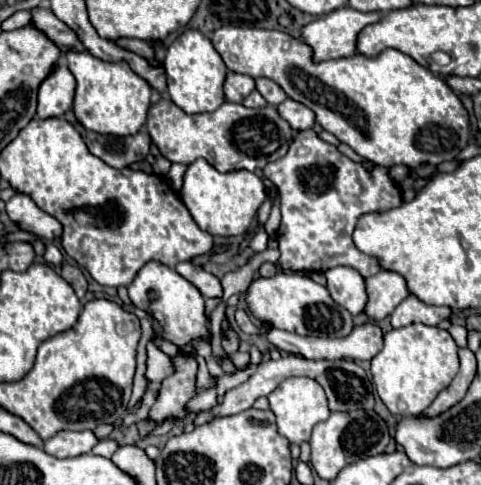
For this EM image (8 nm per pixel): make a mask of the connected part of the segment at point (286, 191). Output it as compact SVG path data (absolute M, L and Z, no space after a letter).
M312 129L300 131L294 135L294 141L288 147L288 153L278 161L266 165L264 175L280 189L280 211L282 221L278 227L278 251L280 257L274 263L284 271L328 271L338 265L346 265L356 269L364 279L376 275L378 261L374 257L366 257L358 253L352 243L352 231L362 213L372 213L374 209L394 209L394 205L402 203L402 191L396 181L390 177L388 167L376 165L376 169L366 169L362 163L356 163L342 155L334 145L322 141Z

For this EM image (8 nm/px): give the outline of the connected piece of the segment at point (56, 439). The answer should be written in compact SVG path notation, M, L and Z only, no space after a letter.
M58 431L54 437L44 441L44 451L52 457L76 457L90 453L92 447L98 443L92 431Z

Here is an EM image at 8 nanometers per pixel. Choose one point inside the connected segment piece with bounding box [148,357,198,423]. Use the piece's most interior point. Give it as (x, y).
(176, 391)

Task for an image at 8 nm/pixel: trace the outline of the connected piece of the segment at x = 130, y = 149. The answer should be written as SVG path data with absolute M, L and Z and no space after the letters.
M146 127L128 137L100 135L88 131L84 141L92 155L100 157L104 163L108 163L114 169L122 169L136 161L142 161L150 151L150 135L146 133Z

